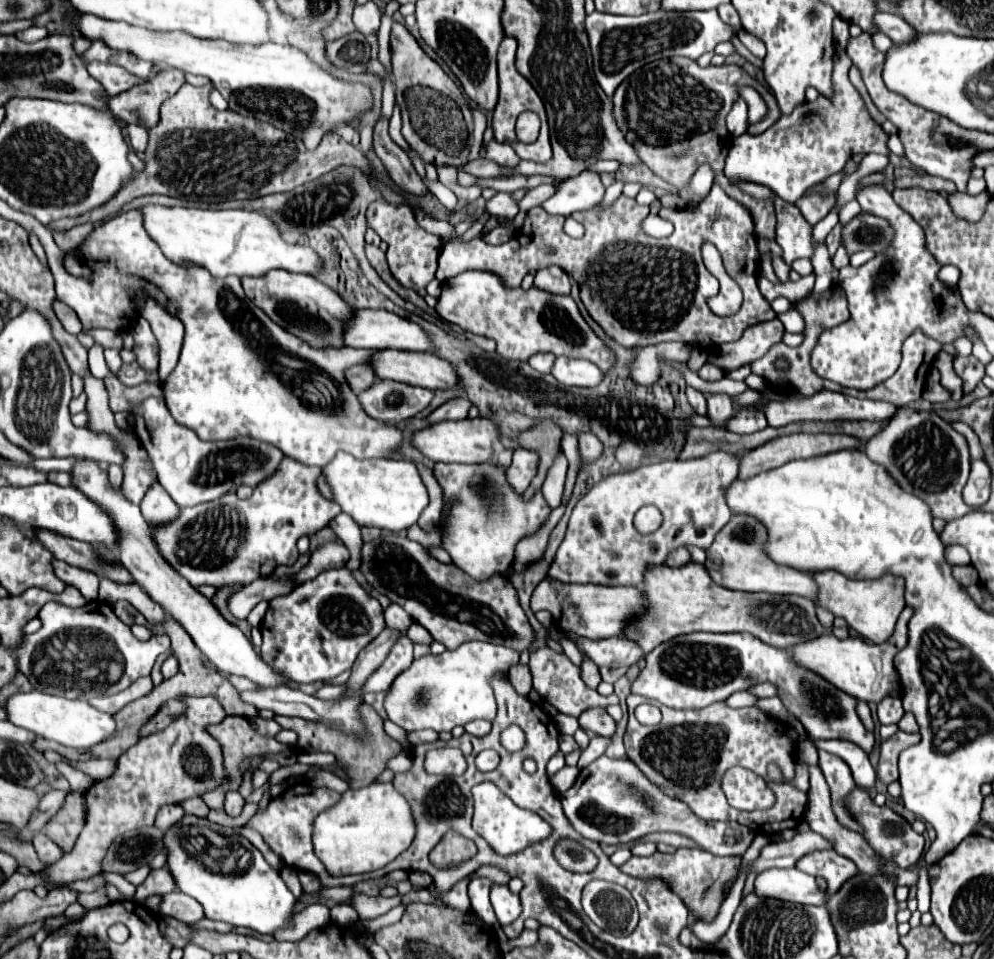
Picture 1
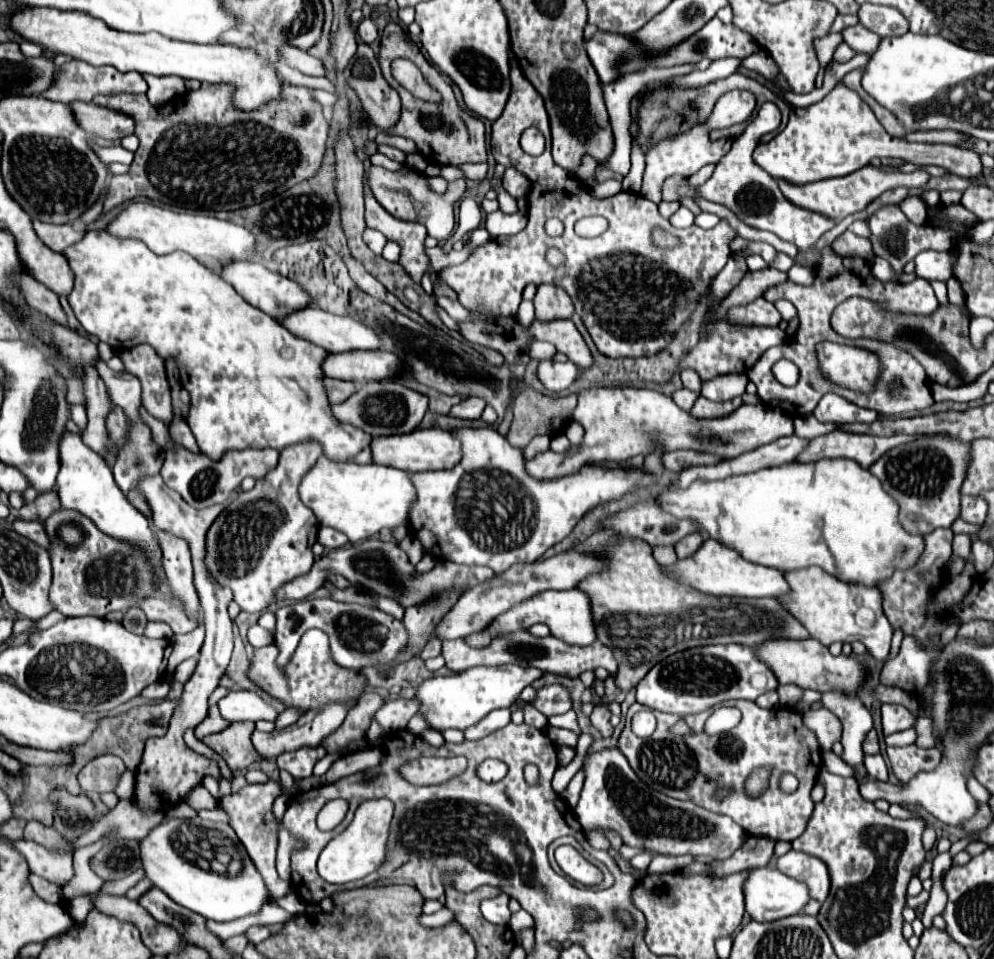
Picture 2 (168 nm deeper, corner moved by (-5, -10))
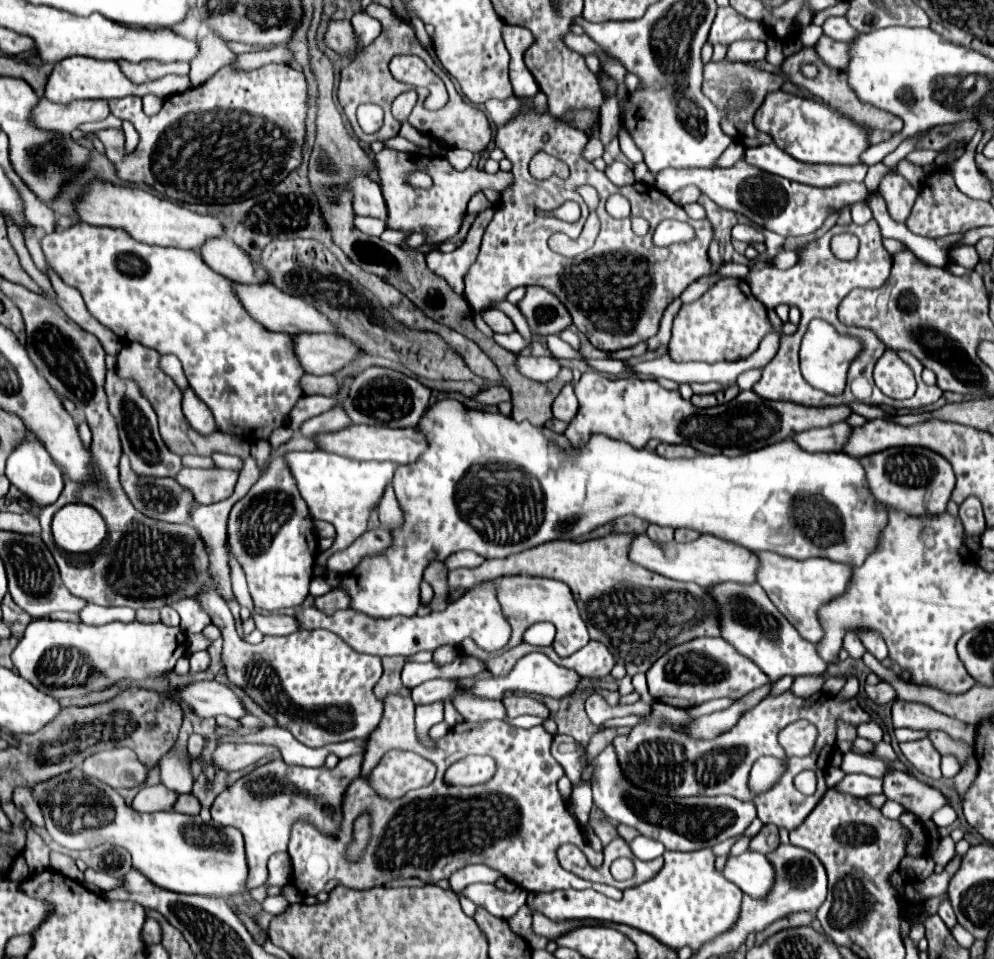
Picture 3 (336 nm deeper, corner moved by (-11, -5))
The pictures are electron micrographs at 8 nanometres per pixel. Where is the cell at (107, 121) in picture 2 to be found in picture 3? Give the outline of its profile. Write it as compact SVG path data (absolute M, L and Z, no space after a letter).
M42 98L42 102L34 110L38 128L60 134L70 134L86 122L104 120L108 114L110 110L104 100L74 100L68 104L54 104Z

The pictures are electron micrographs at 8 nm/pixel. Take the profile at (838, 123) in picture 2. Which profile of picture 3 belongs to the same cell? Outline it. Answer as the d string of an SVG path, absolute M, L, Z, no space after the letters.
M782 90L768 94L764 106L754 116L754 124L770 134L780 150L806 164L860 164L862 152L870 146L870 132L864 124L832 106Z

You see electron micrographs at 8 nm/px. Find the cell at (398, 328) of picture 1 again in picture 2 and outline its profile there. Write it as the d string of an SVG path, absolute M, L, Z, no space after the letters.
M304 307L304 309L296 309L290 315L286 315L284 319L278 319L278 323L288 329L294 337L310 341L314 345L324 347L326 351L332 353L340 353L346 349L380 349L378 345L378 337L374 337L372 329L366 329L366 325L358 325L358 321L350 319L350 317L338 317L332 313L326 313L318 307Z

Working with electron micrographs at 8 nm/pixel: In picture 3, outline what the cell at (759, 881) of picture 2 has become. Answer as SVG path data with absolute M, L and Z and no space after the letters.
M744 852L736 858L728 858L724 876L754 900L766 898L768 890L776 882L772 862L760 852Z

